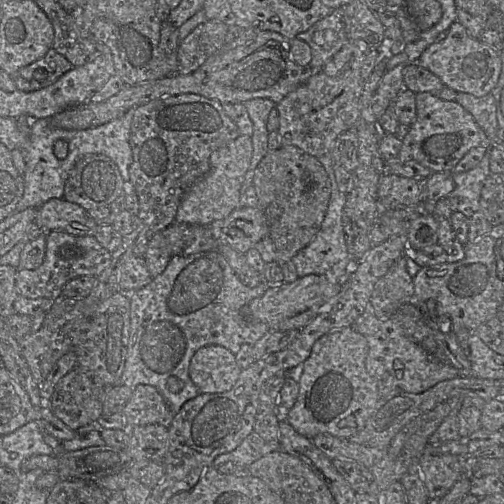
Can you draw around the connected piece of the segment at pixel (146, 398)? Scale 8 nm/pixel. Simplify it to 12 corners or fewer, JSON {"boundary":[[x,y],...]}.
{"boundary":[[137,385],[121,413],[129,428],[170,426],[175,416],[160,391]]}

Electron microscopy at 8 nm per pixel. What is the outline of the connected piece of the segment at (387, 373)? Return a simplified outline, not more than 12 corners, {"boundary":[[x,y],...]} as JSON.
{"boundary":[[364,313],[365,361],[382,397],[421,393],[459,370],[395,318]]}

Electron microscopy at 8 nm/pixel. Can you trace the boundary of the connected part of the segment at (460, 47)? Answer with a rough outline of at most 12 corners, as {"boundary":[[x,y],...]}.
{"boundary":[[458,21],[418,64],[477,97],[496,89],[501,51]]}

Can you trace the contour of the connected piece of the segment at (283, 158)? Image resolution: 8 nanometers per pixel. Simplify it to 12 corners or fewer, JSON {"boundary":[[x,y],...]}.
{"boundary":[[296,147],[270,151],[253,187],[285,283],[322,226],[331,181]]}

